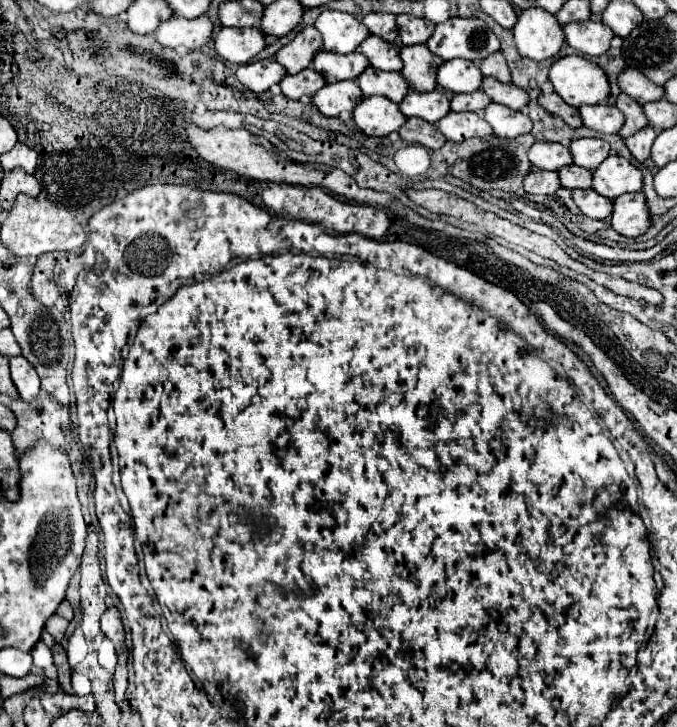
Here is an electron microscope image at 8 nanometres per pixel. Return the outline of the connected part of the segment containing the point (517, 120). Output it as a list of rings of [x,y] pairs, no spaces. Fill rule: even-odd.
[[[491,103],[483,111],[483,117],[493,127],[493,133],[499,135],[499,137],[505,137],[505,139],[513,139],[513,137],[525,135],[533,127],[531,119],[525,113],[507,109],[505,105],[499,105],[499,103]]]

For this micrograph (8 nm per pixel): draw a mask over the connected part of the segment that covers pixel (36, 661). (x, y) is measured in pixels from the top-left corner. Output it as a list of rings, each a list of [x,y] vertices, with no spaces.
[[[37,641],[37,645],[29,651],[31,657],[33,657],[33,665],[37,669],[45,669],[49,665],[53,665],[53,657],[51,657],[51,651],[49,647],[43,643],[43,641]]]

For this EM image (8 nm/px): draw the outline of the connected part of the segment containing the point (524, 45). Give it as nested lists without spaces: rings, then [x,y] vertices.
[[[535,7],[521,13],[517,25],[513,27],[513,33],[515,33],[515,43],[517,43],[519,53],[523,57],[531,57],[533,61],[545,61],[547,57],[555,57],[565,43],[563,27],[559,25],[557,17],[547,13],[545,9],[535,9]]]

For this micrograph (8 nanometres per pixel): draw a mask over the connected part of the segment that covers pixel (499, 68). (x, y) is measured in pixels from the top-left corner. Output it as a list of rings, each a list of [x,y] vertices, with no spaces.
[[[497,51],[497,53],[493,53],[491,57],[483,59],[483,63],[481,63],[481,73],[483,73],[485,77],[495,77],[495,79],[499,79],[501,83],[511,81],[511,73],[509,73],[507,61],[505,61],[505,57],[503,57],[501,51]]]

